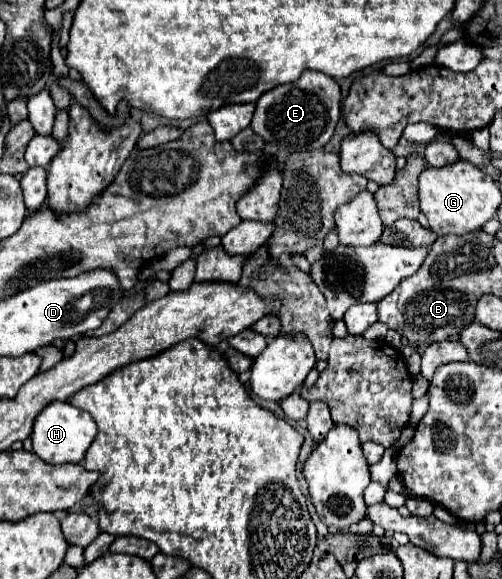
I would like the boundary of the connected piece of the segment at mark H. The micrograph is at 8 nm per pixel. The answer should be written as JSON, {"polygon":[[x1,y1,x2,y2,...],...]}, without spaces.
{"polygon":[[52,401,36,417,30,437,34,441,34,453,46,463,82,463,86,449,96,437,96,423,86,411,80,411,66,401]]}

